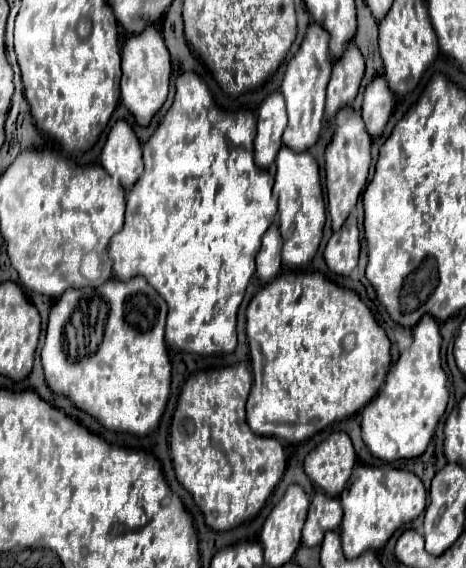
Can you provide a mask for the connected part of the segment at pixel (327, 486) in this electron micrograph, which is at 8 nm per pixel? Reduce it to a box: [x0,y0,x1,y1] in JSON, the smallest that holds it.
[305,432,355,496]

